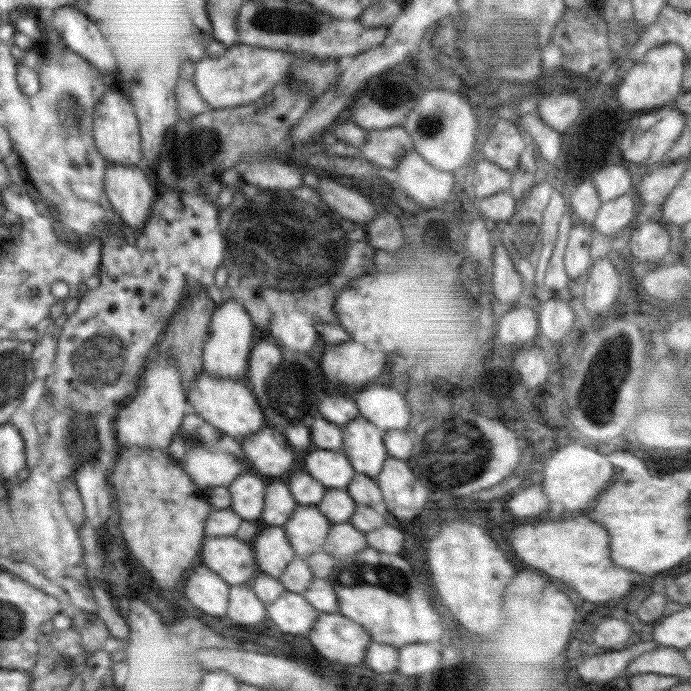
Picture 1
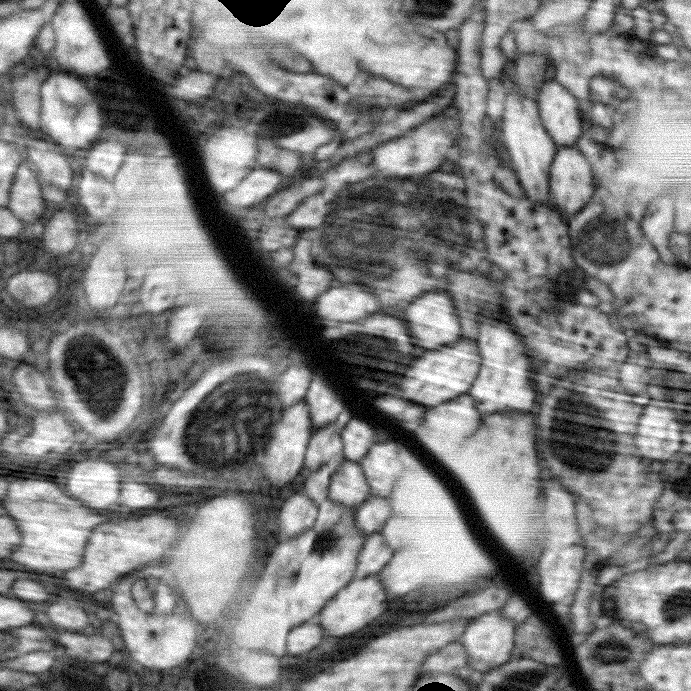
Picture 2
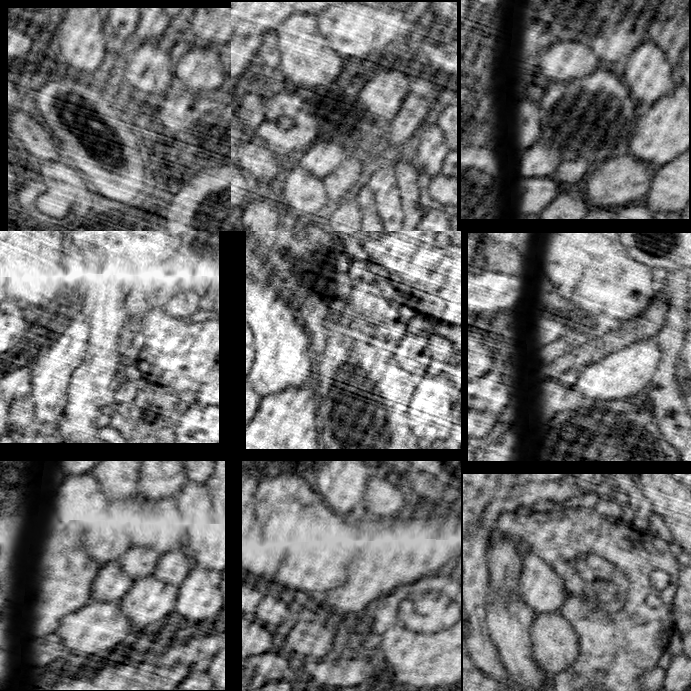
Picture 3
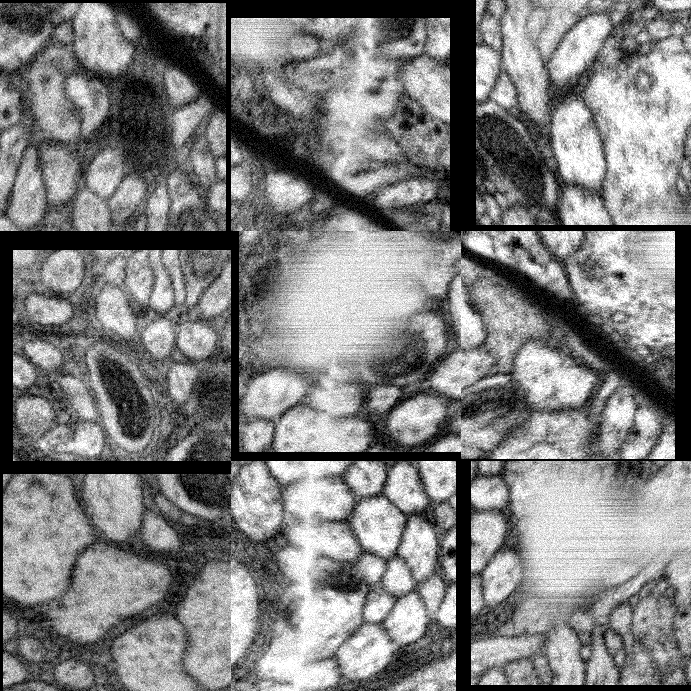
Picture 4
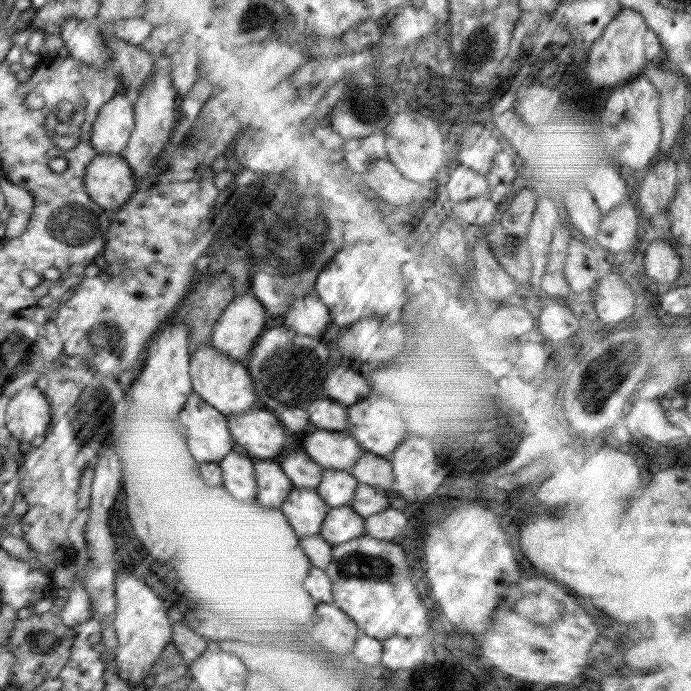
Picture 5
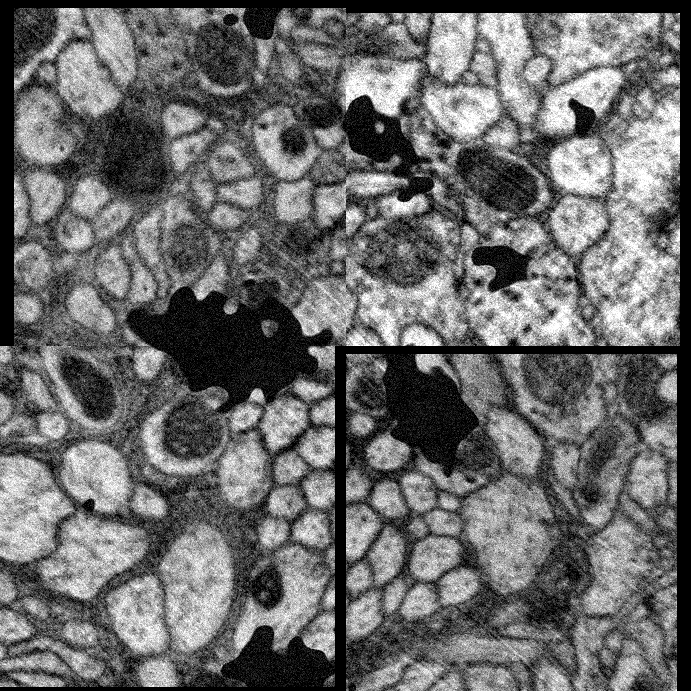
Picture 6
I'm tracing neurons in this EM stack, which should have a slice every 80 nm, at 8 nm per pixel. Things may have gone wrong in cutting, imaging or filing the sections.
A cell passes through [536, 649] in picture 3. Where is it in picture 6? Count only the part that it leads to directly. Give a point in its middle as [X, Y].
[576, 221]

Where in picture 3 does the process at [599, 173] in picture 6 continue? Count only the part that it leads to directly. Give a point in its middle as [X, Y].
[542, 589]

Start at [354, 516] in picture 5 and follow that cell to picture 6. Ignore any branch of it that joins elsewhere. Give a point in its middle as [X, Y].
[312, 528]

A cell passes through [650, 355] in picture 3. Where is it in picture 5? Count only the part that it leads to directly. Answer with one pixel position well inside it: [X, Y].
[256, 151]

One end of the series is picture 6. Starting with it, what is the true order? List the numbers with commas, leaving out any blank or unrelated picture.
6, 4, 1, 5, 2, 3

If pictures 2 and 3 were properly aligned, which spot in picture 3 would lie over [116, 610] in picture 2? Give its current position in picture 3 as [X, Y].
[376, 632]

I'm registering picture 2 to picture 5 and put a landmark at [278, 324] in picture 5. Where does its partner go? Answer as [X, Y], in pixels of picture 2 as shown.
[383, 319]

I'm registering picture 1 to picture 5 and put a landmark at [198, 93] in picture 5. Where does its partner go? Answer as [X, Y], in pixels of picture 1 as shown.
[205, 103]

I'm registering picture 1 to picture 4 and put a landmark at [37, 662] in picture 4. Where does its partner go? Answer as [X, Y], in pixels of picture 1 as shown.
[643, 625]

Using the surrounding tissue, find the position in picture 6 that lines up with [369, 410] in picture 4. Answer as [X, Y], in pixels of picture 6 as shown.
[351, 431]

